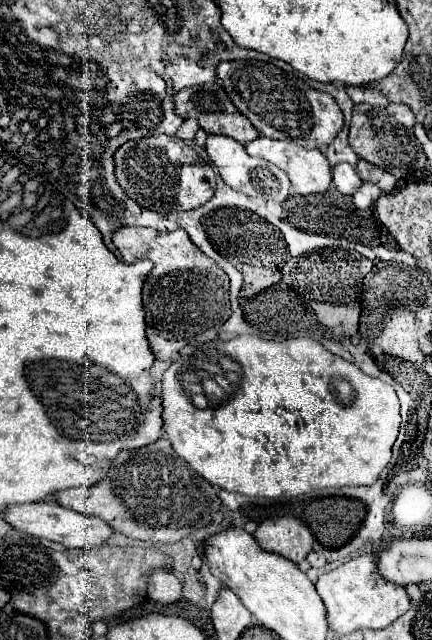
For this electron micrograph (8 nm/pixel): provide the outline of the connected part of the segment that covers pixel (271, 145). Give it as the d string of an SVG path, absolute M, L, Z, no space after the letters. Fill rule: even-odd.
M258 136L256 140L244 144L244 148L250 152L250 156L264 158L264 160L268 160L270 164L278 166L282 172L286 172L296 194L326 192L328 186L330 186L330 182L332 182L328 158L326 158L320 150L306 150L306 148L296 146L296 144L292 144L292 142L276 142L276 140L264 138L264 136Z

